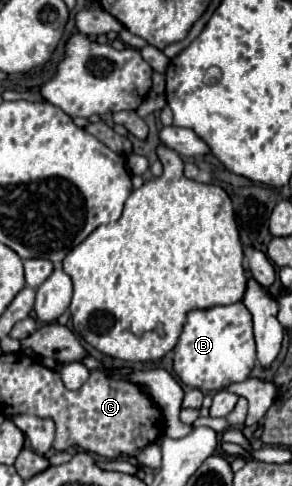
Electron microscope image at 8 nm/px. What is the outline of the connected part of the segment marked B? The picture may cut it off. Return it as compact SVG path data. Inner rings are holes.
M243 302L229 306L211 306L205 310L191 310L185 318L181 336L173 348L173 372L179 380L201 392L217 392L233 382L249 378L255 366L255 338L253 318Z

